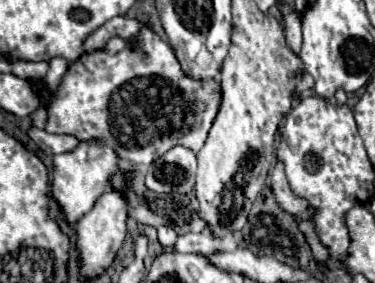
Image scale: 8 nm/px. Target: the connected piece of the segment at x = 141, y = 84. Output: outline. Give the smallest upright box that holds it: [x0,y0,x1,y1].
[45,25,221,167]

